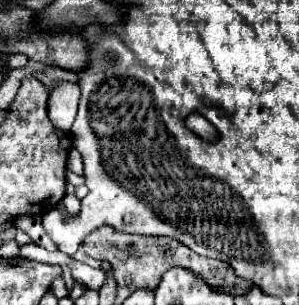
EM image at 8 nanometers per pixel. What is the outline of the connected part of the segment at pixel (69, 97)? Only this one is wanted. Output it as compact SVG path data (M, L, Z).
M59 82L51 88L49 118L59 130L63 130L63 132L71 130L71 124L73 124L75 112L77 112L77 102L79 102L77 84Z

